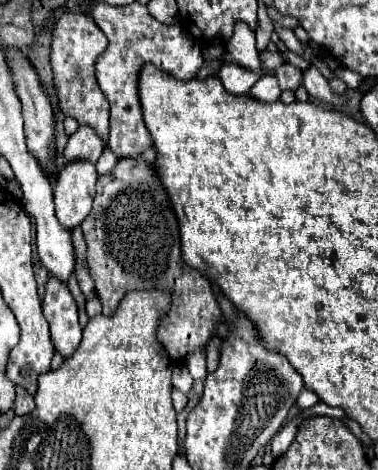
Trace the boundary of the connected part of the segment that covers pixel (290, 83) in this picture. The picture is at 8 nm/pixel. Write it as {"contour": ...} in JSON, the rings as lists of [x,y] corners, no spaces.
{"contour":[[[283,64],[277,68],[275,78],[279,80],[281,90],[297,90],[303,82],[303,72],[299,68],[295,68],[293,64]]]}

